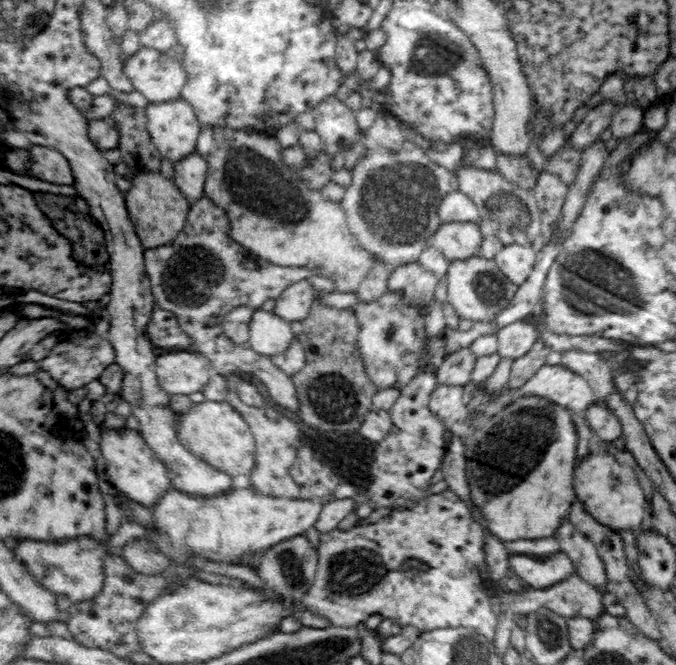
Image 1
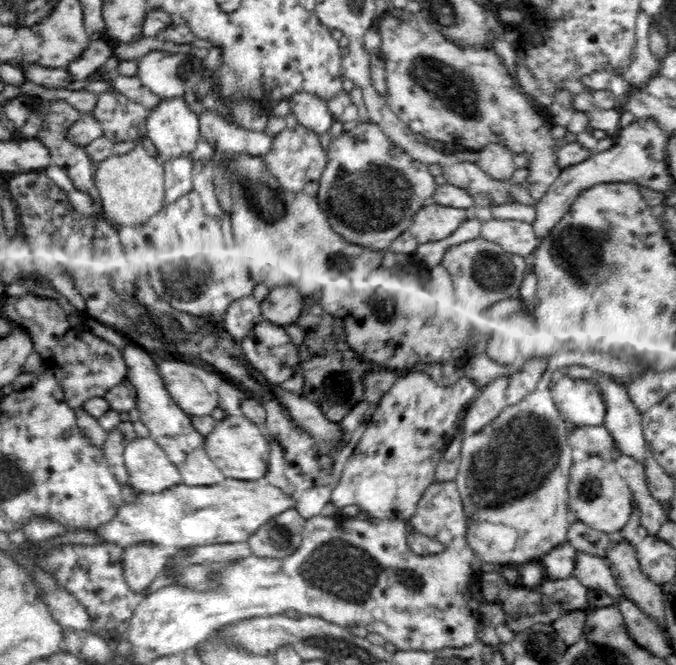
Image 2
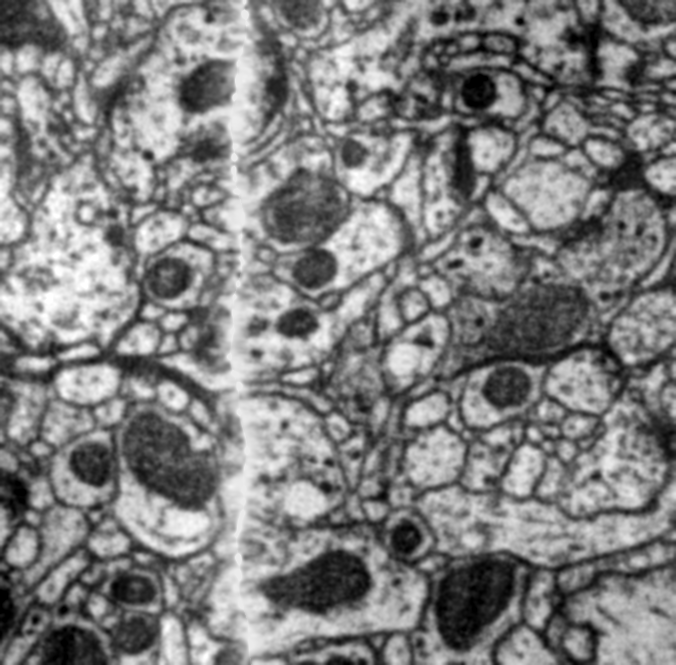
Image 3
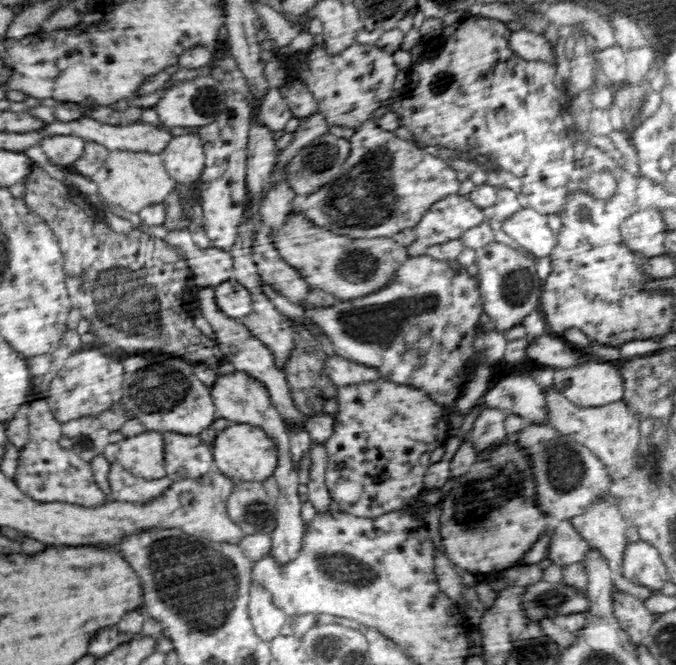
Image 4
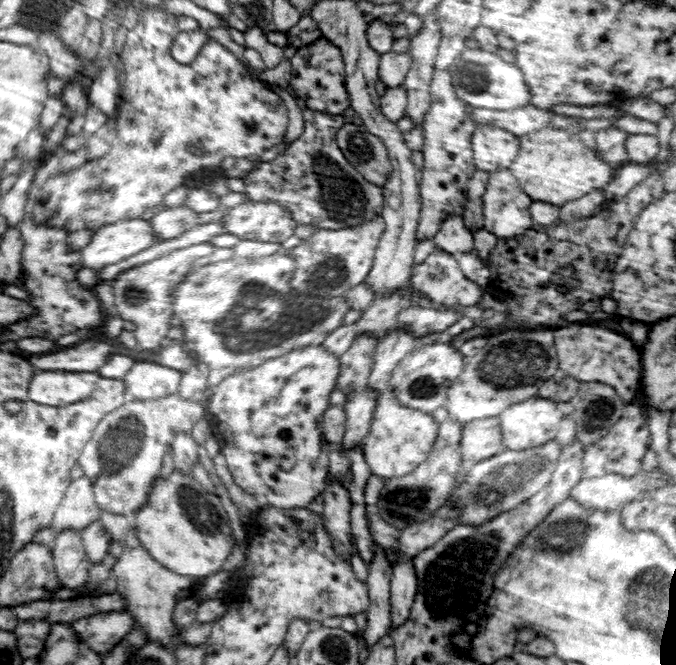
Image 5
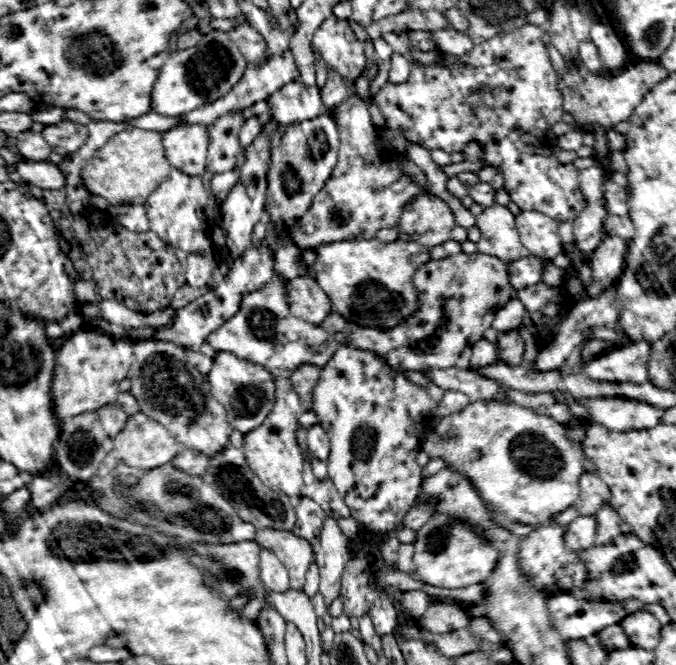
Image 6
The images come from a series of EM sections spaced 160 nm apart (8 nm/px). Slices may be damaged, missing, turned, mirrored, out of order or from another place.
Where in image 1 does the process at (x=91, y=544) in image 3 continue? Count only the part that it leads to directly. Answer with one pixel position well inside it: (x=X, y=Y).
(x=534, y=574)

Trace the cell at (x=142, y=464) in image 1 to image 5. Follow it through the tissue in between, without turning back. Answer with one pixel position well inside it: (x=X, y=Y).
(x=530, y=423)

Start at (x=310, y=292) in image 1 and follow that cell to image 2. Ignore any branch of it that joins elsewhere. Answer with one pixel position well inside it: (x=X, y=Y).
(x=284, y=307)

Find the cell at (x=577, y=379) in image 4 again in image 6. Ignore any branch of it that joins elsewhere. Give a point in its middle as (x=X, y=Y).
(x=619, y=414)

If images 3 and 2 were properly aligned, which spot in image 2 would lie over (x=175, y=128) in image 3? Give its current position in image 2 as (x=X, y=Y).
(x=490, y=135)

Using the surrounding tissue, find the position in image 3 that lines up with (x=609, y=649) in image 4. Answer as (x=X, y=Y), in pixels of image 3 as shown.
(x=69, y=634)

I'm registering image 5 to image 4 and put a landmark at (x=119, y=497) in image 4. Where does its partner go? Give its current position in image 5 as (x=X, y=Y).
(x=545, y=474)

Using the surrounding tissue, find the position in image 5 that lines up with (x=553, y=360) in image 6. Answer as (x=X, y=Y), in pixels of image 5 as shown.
(x=105, y=354)

